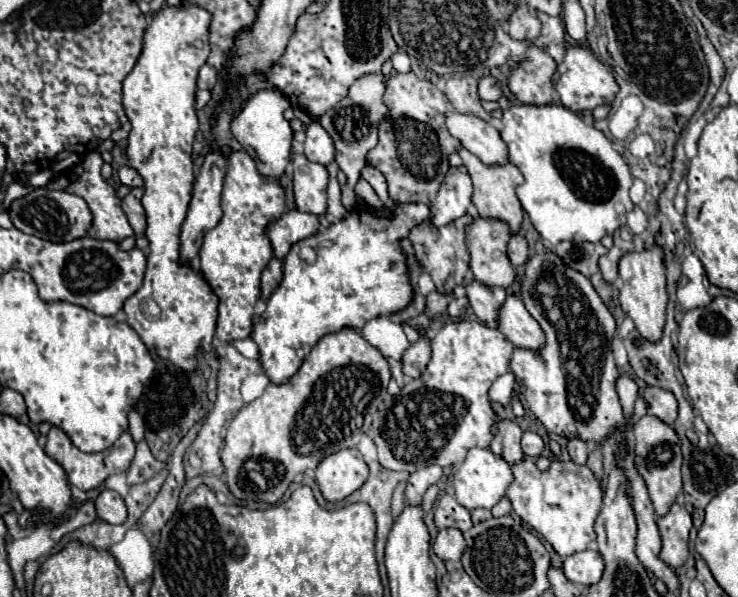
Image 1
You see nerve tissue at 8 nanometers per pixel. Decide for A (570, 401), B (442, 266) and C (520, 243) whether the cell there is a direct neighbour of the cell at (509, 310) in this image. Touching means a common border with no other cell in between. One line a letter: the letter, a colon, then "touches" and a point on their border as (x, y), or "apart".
A: touches (535, 321)
B: apart
C: apart

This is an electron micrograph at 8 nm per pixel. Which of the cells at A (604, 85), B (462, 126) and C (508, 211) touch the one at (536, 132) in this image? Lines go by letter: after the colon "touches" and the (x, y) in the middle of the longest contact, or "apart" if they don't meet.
A: touches (568, 107)
B: touches (505, 143)
C: touches (519, 184)

